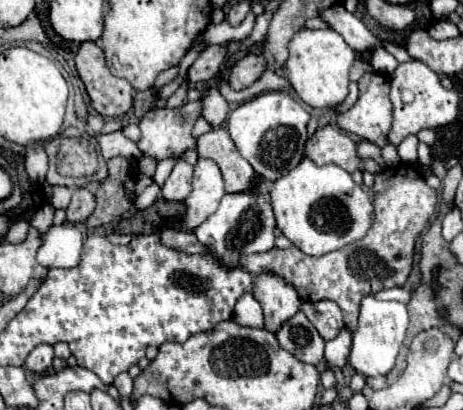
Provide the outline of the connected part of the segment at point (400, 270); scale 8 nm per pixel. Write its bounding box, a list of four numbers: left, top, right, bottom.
[241,163,437,331]

